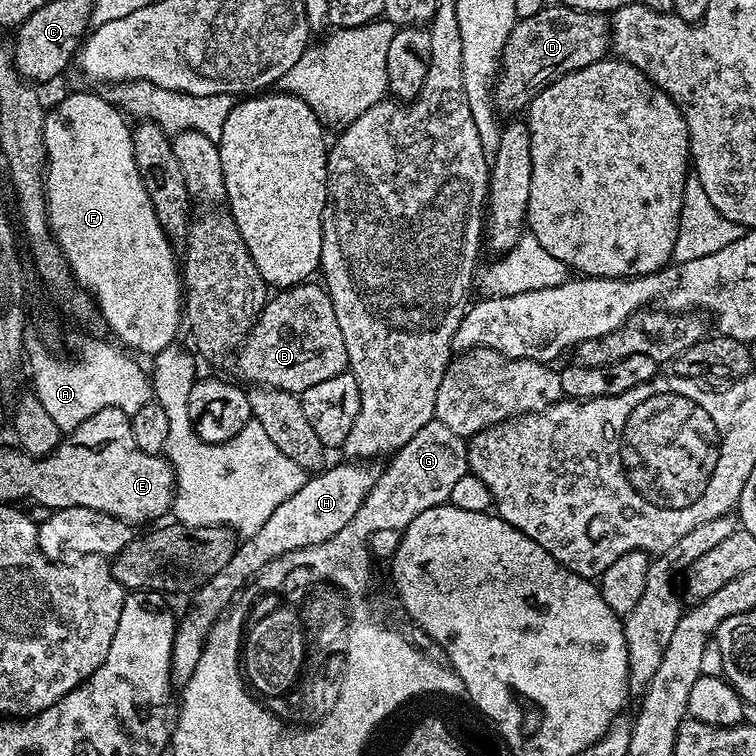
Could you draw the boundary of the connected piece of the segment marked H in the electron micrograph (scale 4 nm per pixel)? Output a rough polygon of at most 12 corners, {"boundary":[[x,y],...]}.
{"boundary":[[368,462],[309,475],[191,597],[176,622],[173,681],[268,563],[319,549],[358,514]]}

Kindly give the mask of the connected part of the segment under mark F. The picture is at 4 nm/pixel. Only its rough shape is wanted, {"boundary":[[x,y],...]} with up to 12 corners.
{"boundary":[[111,99],[47,109],[49,226],[125,349],[185,287]]}

